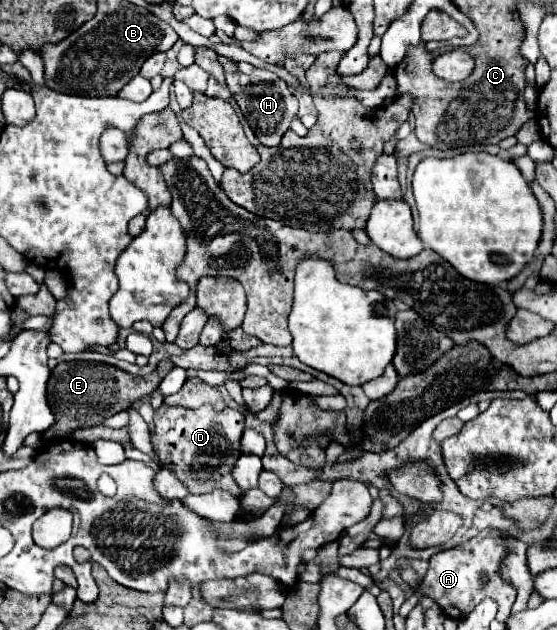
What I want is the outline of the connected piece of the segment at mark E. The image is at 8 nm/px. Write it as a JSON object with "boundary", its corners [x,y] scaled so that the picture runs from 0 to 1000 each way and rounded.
{"boundary":[[[149,573],[106,576],[88,598],[88,643],[102,659],[99,675],[84,684],[88,700],[120,694],[138,678],[181,675],[185,665],[199,662],[203,656],[232,649],[246,633],[275,624],[296,602],[300,589],[307,589],[307,583],[311,583],[307,573],[289,573],[275,592],[260,598],[239,598],[210,583],[181,576],[149,576]]]}

